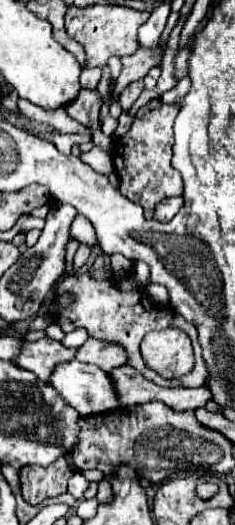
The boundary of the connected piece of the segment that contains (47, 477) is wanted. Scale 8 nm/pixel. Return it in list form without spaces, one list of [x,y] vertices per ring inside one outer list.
[[[63,457],[47,467],[29,465],[19,471],[21,495],[31,505],[39,505],[49,497],[57,497],[67,491],[69,467]]]

